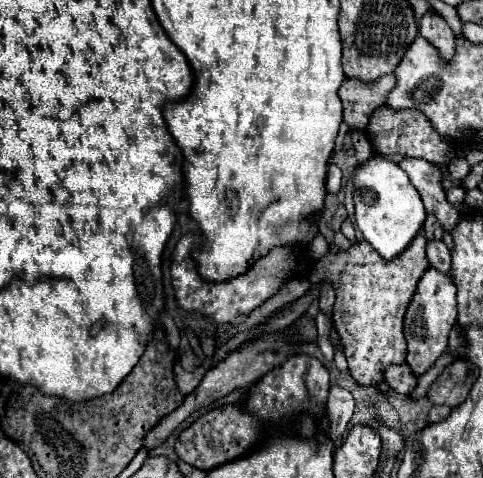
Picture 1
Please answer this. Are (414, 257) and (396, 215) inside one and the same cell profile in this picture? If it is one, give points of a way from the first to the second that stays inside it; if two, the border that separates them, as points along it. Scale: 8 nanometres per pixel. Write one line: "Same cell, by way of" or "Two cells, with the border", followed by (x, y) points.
Two cells, with the border (364, 239), (378, 252), (378, 255), (383, 260), (390, 262), (403, 252), (406, 252), (411, 242), (423, 231)

